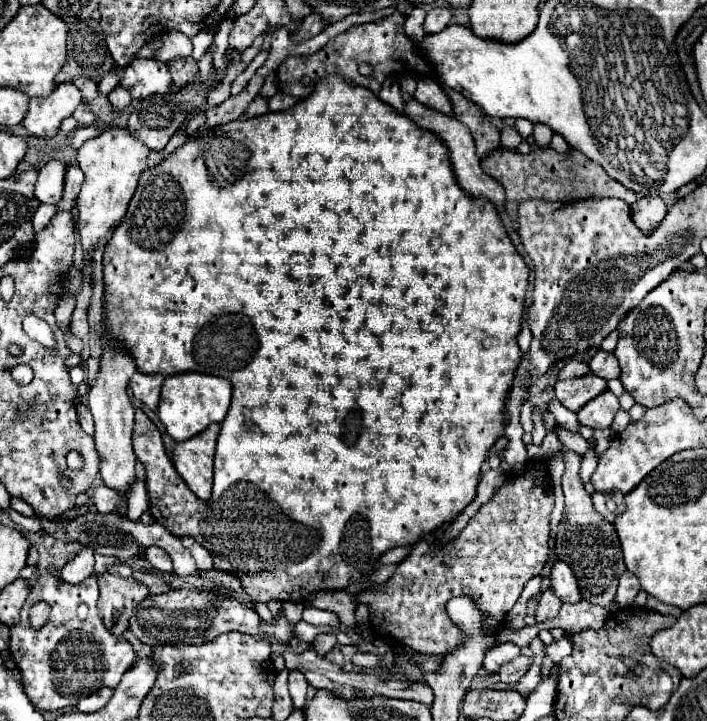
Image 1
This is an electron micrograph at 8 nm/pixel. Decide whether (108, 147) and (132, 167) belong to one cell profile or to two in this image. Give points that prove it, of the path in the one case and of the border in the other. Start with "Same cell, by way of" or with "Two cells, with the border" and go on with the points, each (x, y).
Same cell, by way of (120, 158)

